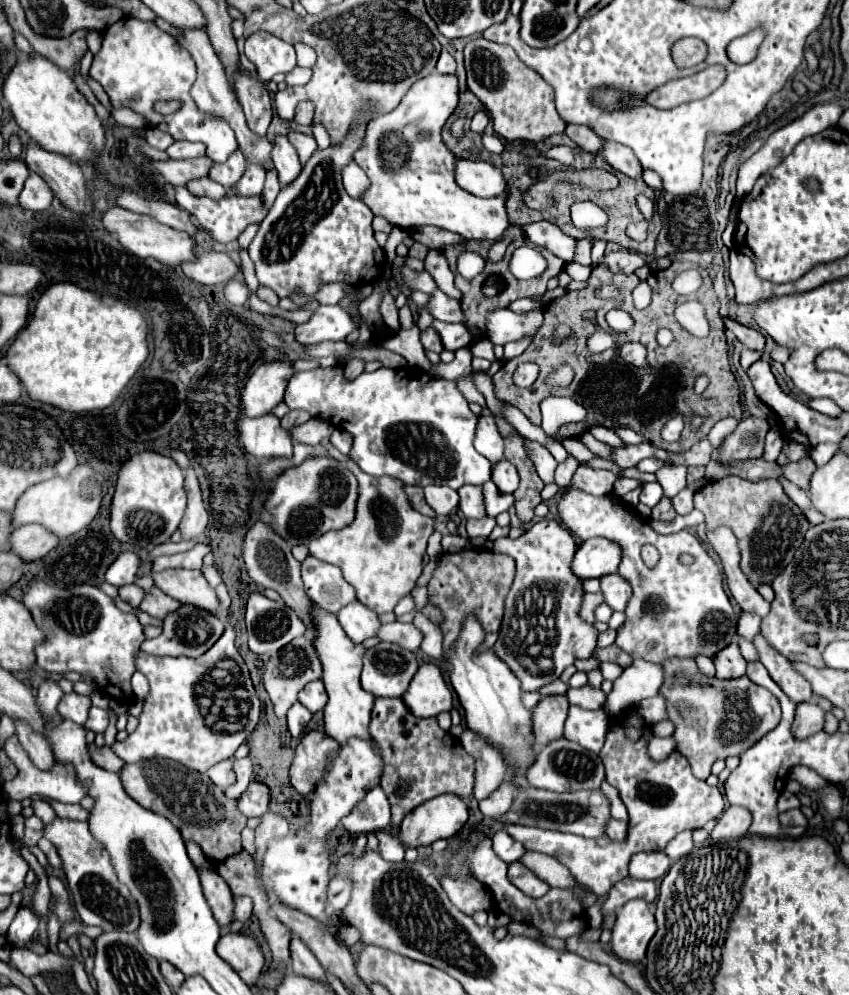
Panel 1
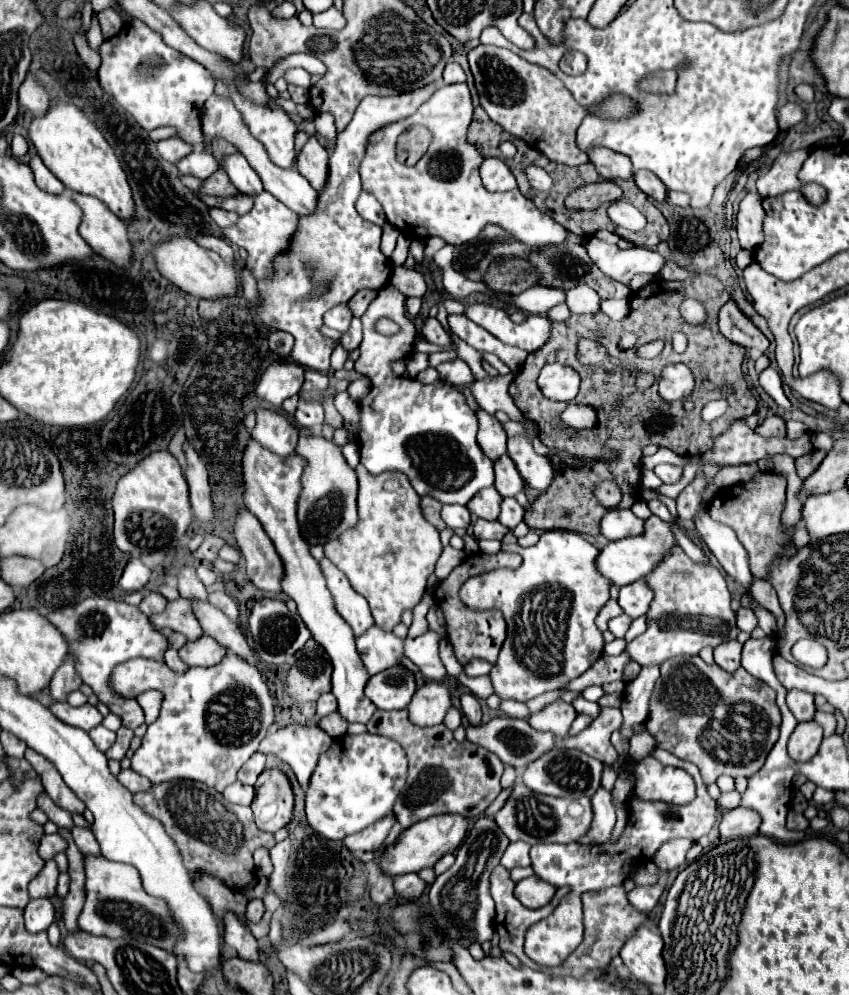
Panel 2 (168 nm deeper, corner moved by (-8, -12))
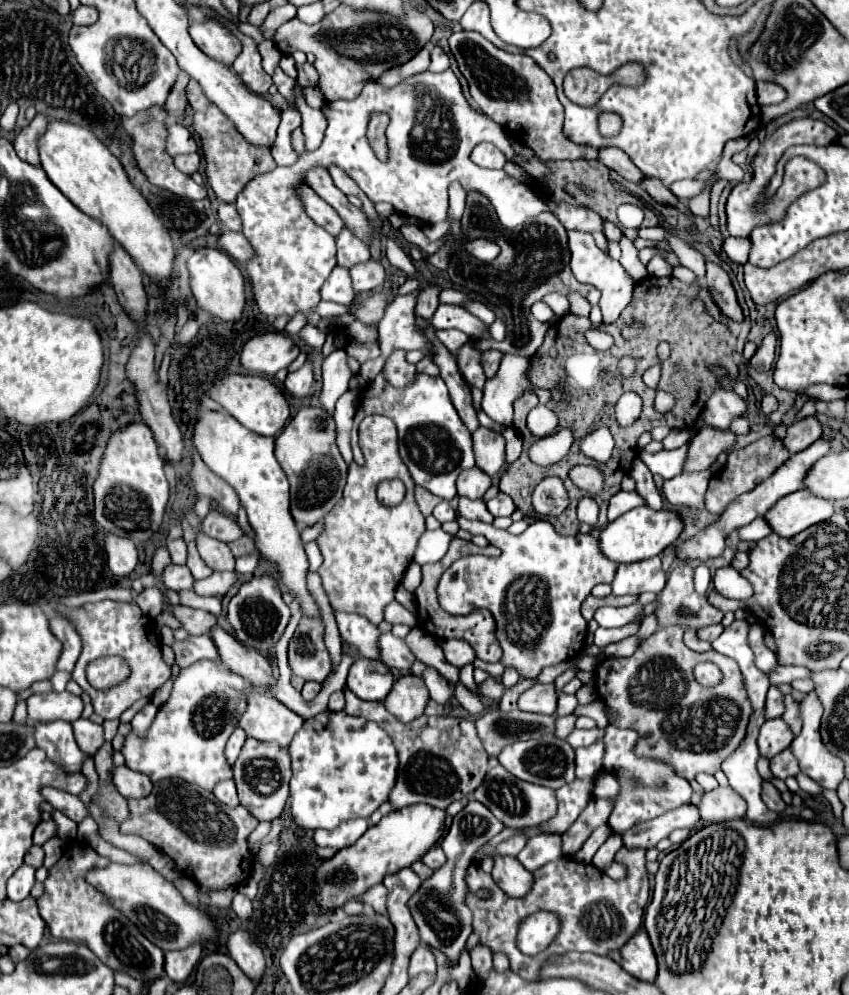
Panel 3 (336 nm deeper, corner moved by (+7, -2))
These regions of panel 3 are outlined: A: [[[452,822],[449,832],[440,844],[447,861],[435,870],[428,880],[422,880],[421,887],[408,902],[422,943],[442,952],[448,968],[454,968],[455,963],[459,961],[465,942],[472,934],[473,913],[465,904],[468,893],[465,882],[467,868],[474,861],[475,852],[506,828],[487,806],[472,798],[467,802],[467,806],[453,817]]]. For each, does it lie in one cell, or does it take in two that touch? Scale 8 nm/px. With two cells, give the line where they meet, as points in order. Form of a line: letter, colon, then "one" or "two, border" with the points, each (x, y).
A: one

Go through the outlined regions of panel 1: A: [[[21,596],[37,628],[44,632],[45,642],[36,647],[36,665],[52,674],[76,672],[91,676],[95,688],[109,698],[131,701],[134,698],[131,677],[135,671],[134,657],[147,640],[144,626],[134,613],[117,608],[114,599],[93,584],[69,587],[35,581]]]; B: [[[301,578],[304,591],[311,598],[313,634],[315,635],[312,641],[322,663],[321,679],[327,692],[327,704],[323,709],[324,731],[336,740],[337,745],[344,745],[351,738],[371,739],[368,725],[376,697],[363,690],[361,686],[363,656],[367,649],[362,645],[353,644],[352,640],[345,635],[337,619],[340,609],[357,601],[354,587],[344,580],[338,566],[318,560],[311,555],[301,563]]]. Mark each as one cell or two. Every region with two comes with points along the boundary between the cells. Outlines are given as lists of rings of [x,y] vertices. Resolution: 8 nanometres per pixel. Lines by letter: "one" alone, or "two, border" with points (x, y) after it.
A: one
B: two, border (311, 602), (318, 603), (325, 610), (336, 614)

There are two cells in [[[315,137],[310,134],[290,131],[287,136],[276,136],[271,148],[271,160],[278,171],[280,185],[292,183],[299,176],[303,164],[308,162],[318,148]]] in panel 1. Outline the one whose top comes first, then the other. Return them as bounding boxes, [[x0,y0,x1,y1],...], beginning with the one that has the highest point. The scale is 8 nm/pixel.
[[287,131,318,164],[271,136,303,185]]

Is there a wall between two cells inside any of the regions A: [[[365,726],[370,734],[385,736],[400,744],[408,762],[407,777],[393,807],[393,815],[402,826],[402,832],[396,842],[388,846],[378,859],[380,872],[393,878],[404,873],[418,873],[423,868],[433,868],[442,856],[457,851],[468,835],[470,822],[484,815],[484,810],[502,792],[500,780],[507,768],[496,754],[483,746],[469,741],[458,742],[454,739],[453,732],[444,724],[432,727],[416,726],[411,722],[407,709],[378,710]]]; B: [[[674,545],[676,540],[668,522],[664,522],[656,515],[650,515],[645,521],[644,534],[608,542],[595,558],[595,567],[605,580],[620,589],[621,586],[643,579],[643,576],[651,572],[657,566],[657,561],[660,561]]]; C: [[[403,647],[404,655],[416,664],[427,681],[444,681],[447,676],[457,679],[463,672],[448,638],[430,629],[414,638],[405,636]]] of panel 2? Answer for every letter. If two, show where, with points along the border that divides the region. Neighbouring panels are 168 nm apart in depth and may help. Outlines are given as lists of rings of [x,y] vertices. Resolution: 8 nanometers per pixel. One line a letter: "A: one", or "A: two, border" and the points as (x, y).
A: two, border (470, 821), (459, 813), (440, 813), (416, 821), (402, 831)
B: one
C: two, border (441, 637), (437, 643), (437, 654), (447, 675)

